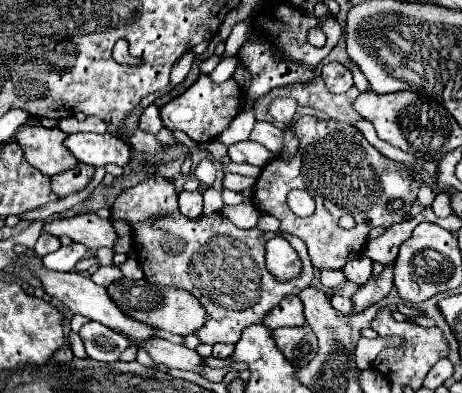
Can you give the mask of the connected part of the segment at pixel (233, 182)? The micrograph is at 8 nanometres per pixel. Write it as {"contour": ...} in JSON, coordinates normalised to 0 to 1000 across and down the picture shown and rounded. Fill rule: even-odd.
{"contour":[[[487,440],[483,445],[483,476],[500,481],[500,486],[526,486],[535,476],[548,471],[548,455],[526,450],[526,445],[509,445],[509,440]]]}

